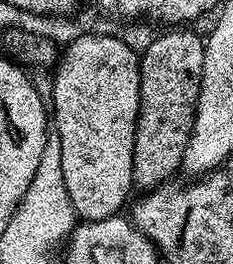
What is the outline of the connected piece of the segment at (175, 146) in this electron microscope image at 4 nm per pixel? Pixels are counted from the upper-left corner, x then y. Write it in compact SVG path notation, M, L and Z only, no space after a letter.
M164 29L157 39L148 43L148 48L140 55L140 112L136 118L134 133L134 161L132 162L132 181L141 192L150 191L167 183L172 175L184 166L186 145L194 129L196 102L202 85L202 61L204 60L205 40L200 39L192 29Z

